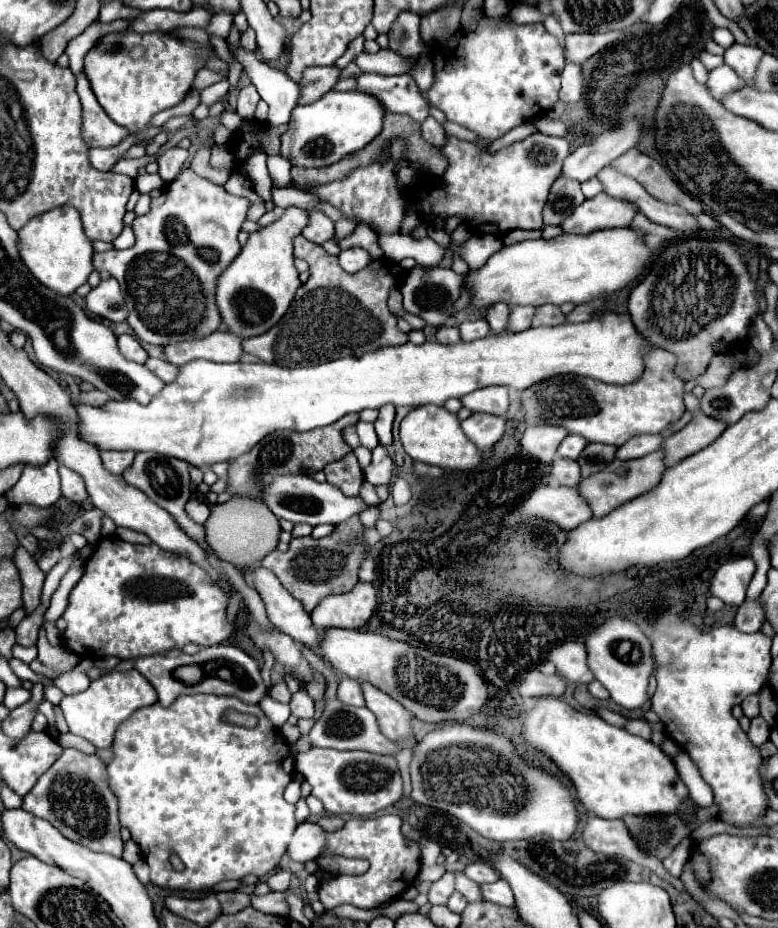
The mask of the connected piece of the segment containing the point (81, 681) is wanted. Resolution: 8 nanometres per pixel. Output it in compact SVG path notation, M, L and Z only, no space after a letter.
M82 660L74 670L64 672L60 678L52 680L52 684L58 686L64 694L76 694L76 692L82 692L82 690L86 690L88 684L90 684L88 676L84 674L86 668L92 668L92 660Z

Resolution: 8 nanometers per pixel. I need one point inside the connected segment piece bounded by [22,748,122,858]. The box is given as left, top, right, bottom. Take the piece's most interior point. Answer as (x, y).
(73, 795)

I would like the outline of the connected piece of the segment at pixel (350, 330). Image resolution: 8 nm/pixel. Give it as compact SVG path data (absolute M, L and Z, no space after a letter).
M304 236L294 238L294 258L304 258L308 262L308 282L298 288L288 312L272 330L244 340L244 352L268 364L296 368L332 362L342 356L360 358L372 350L408 342L408 334L398 330L396 316L390 314L386 306L390 288L400 286L400 280L406 276L390 258L372 260L364 270L348 274L340 268L336 256L326 254L322 246L308 242Z

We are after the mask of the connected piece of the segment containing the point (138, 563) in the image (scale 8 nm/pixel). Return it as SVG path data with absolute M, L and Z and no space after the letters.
M106 536L98 542L98 552L94 548L86 558L84 576L70 592L68 608L62 614L68 622L64 638L68 648L78 656L116 656L120 660L152 656L172 648L182 650L184 644L190 642L198 646L214 646L226 642L234 634L234 620L228 618L228 602L230 592L218 586L218 582L198 564L188 562L188 558L160 550L158 544L142 546L118 536Z

